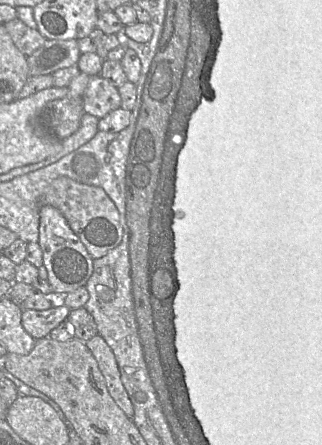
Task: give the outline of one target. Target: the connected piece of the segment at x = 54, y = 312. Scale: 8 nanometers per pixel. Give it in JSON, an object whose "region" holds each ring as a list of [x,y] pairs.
{"region":[[[53,296],[53,306],[46,310],[27,309],[22,311],[22,326],[35,340],[49,336],[51,330],[66,321],[71,309]]]}

